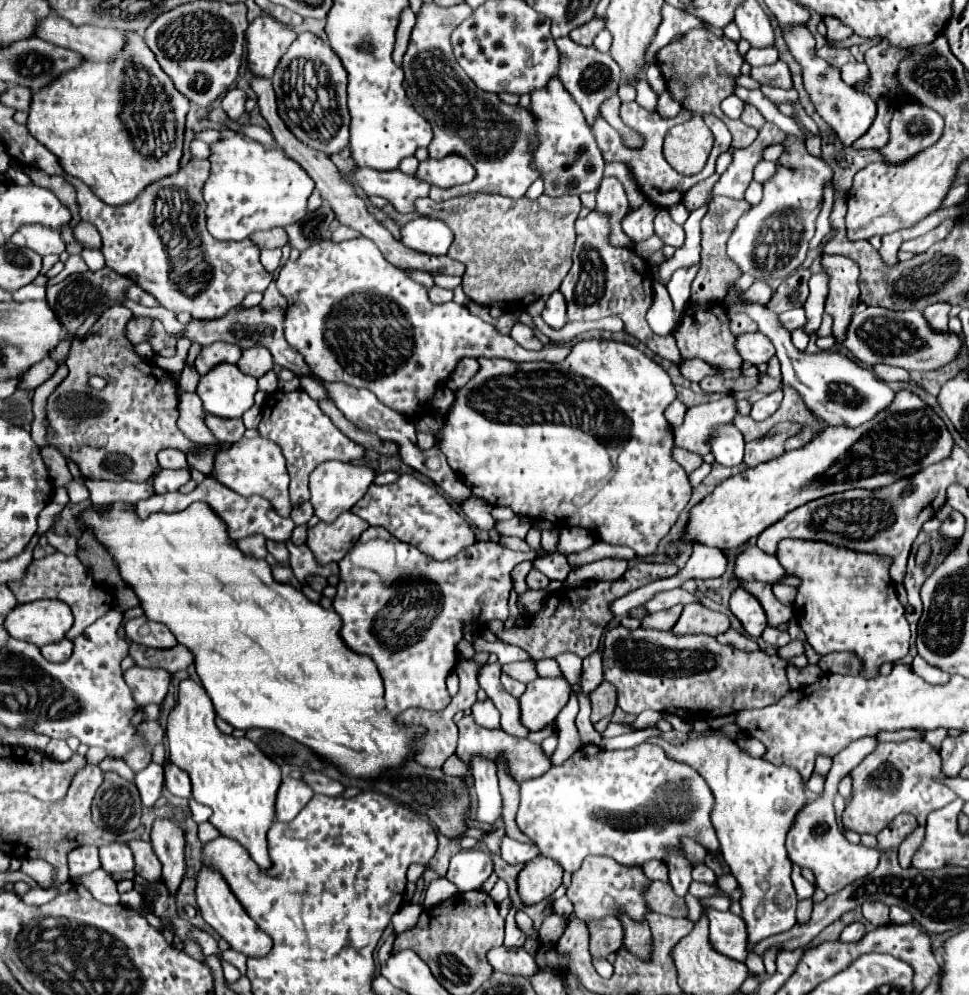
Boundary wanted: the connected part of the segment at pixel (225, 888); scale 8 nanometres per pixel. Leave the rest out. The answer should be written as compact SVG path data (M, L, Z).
M209 865L201 867L201 871L197 875L195 897L197 897L197 907L199 907L205 923L209 923L231 945L231 949L243 953L245 957L263 957L269 953L269 949L273 947L273 939L265 931L261 931L257 927L257 923L253 923L253 919L243 911L243 905L229 889L229 883L225 881L225 877L221 873L217 873L217 869L213 869Z

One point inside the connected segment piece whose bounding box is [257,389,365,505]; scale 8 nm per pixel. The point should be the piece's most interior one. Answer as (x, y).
(307, 437)

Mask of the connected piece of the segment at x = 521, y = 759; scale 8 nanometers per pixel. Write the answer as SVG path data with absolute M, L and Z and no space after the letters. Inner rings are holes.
M465 715L459 723L459 745L457 745L457 757L461 761L465 761L467 765L471 763L471 757L473 755L483 755L483 757L489 757L493 761L497 761L497 755L503 755L509 763L509 773L515 777L517 783L523 783L527 779L533 779L533 777L539 777L543 773L547 773L551 769L551 759L543 753L541 745L537 743L531 743L529 739L517 739L517 737L511 737L507 735L505 731L501 729L485 729L485 727L479 727L469 715Z

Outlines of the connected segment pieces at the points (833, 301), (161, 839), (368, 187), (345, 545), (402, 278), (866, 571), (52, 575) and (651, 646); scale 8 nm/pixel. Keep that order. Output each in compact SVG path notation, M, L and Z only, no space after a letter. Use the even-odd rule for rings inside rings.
M823 255L823 267L829 279L829 297L825 303L825 313L833 317L833 337L841 345L845 339L845 327L859 305L859 267L851 259L839 255Z
M159 817L153 823L151 845L163 865L163 883L175 895L185 875L185 835L171 819Z
M357 169L351 175L343 175L349 183L357 183L365 189L367 195L381 195L391 201L391 205L409 213L415 211L415 199L429 195L429 183L417 179L417 175L405 175L403 171L375 171L375 169Z
M345 511L345 515L333 523L317 523L311 527L307 545L319 563L341 561L367 527L369 523L365 523L361 517Z
M365 237L333 243L323 241L301 253L297 261L287 261L277 277L277 287L287 299L285 337L305 355L307 365L323 381L343 381L353 387L365 387L381 399L383 405L413 417L423 411L439 385L443 385L457 361L463 357L505 357L511 361L563 361L571 345L551 343L541 351L519 347L509 335L501 335L493 325L471 315L459 303L431 303L427 289L407 277L401 269L385 261L381 251Z
M783 539L777 545L775 557L787 575L801 579L793 601L793 615L819 655L831 651L855 653L865 663L863 677L869 679L879 675L881 663L893 663L907 655L911 633L905 609L889 577L891 557L847 551L847 547L805 539Z
M53 553L47 555L39 561L31 561L29 567L25 569L25 575L13 583L7 583L7 587L13 591L17 603L29 603L29 601L37 601L37 599L59 599L65 601L75 617L73 627L67 631L67 639L75 639L77 635L81 635L85 631L85 627L89 627L91 623L95 623L101 615L105 615L109 609L113 609L113 595L109 595L109 589L101 583L97 583L91 575L89 569L73 555L63 555L63 553Z
M613 627L605 631L603 639L603 673L605 681L617 689L617 705L631 715L639 715L647 709L659 713L673 713L689 723L697 719L711 719L719 715L731 715L743 709L761 709L769 703L777 703L785 691L789 691L789 681L785 677L787 661L777 655L767 655L763 651L745 653L731 645L721 645L711 635L683 635L677 637L669 631L655 629L625 629Z

